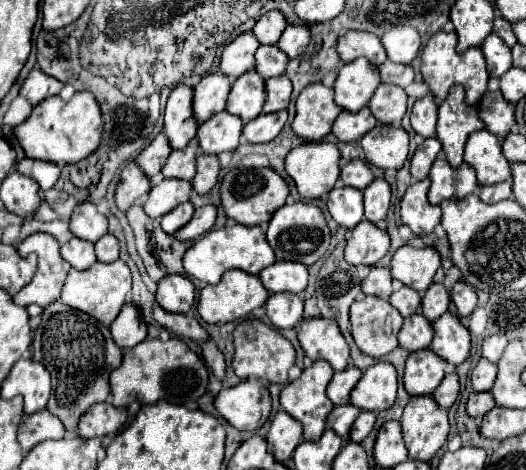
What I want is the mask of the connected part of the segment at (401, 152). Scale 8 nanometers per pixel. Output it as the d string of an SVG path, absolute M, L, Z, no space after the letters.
M377 124L361 138L365 160L377 168L399 170L409 154L409 134L401 126Z

